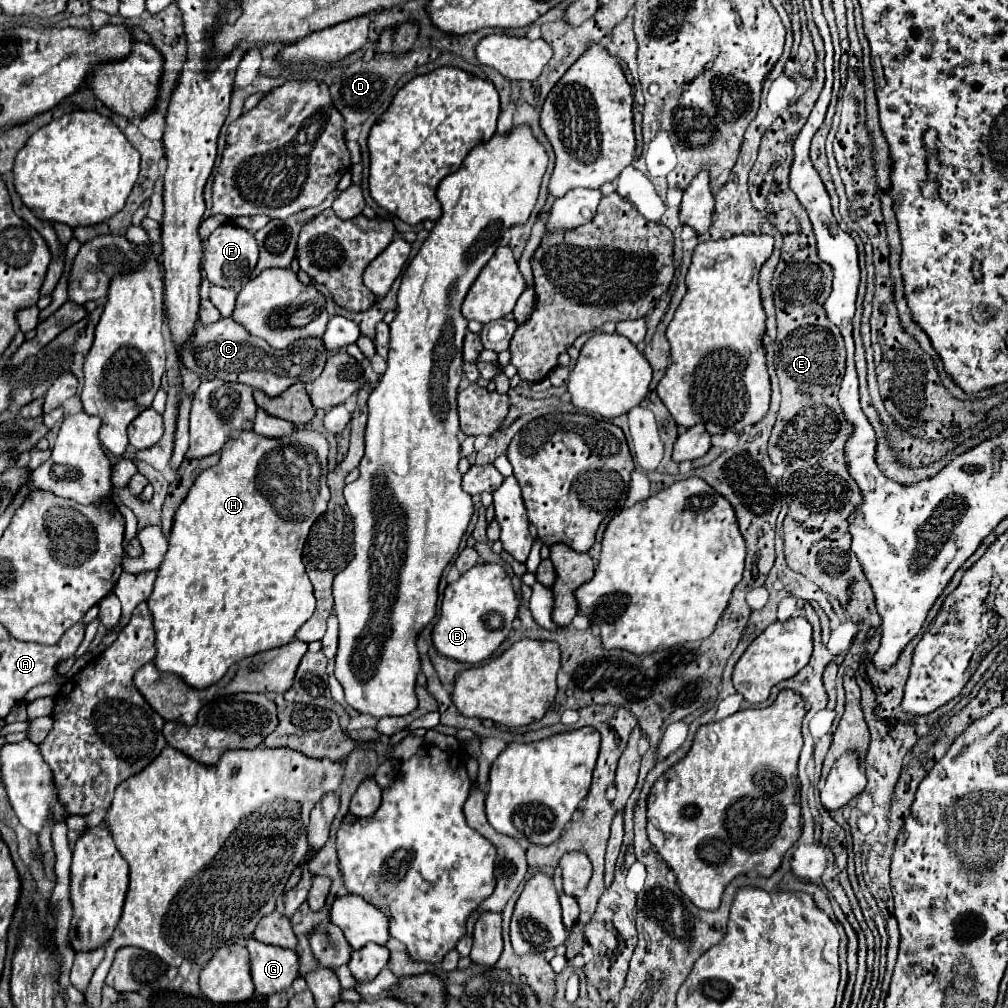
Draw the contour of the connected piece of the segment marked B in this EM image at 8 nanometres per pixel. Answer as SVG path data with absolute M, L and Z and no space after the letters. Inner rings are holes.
M475 565L471 571L461 575L455 583L447 585L441 603L441 617L433 627L433 645L435 649L455 661L477 665L489 659L499 645L507 639L509 631L513 629L511 623L517 617L519 599L513 591L511 577L501 565ZM489 615L501 615L503 625L499 629L489 627Z

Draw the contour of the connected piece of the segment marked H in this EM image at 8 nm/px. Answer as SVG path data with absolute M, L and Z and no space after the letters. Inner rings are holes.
M297 427L295 433L291 433L291 437L285 437L283 441L279 439L271 439L271 437L259 437L253 431L247 433L239 433L237 437L231 437L227 441L227 445L221 451L221 459L215 467L205 469L195 485L191 487L189 495L185 497L185 501L181 503L181 507L175 513L173 519L173 529L169 535L169 551L165 553L161 567L157 571L157 581L155 581L155 589L151 593L151 597L147 599L149 609L153 613L153 625L155 625L155 647L157 647L157 655L155 655L155 667L159 667L159 671L169 671L169 673L177 673L179 677L183 677L183 681L187 681L187 685L195 687L195 689L205 689L213 683L217 683L227 669L249 655L255 655L259 651L267 651L267 649L275 649L281 645L287 645L295 639L295 633L301 625L305 625L305 621L313 615L315 611L315 597L313 586L305 565L301 561L301 553L305 547L305 539L309 535L311 525L317 521L317 517L321 513L325 513L327 503L329 503L329 489L327 489L327 455L329 455L329 441L323 433L313 431L313 429L305 429L305 427Z

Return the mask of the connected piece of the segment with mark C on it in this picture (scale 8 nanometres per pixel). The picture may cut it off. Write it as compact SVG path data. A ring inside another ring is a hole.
M219 319L213 325L203 327L201 323L195 329L193 341L181 353L183 365L197 373L203 381L217 377L223 381L237 381L251 385L253 389L265 391L269 397L281 395L287 387L295 383L311 383L323 371L325 361L329 359L329 349L323 345L321 337L303 337L297 343L291 343L287 349L273 349L261 337L251 337L243 325L235 319Z

